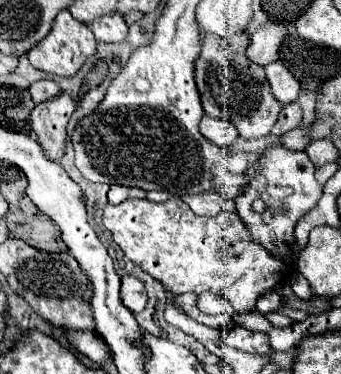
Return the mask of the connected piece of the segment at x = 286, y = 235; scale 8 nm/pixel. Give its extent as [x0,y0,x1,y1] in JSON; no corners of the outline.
[235,143,323,263]

